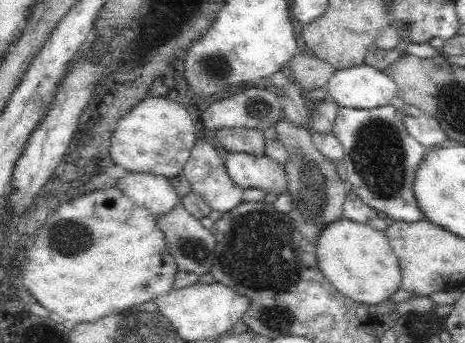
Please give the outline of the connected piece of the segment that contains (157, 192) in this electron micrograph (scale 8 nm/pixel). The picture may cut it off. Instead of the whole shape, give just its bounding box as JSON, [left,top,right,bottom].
[116,171,180,216]

